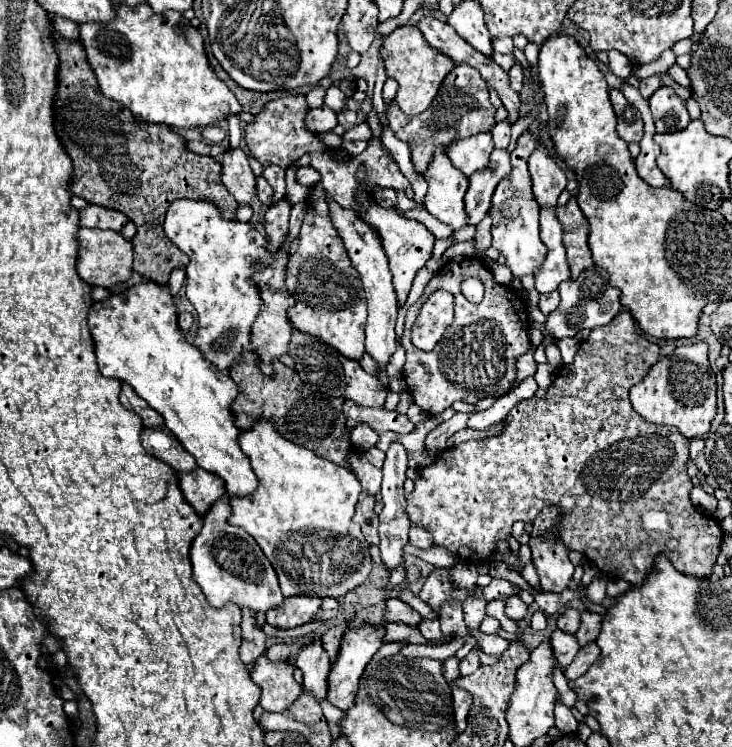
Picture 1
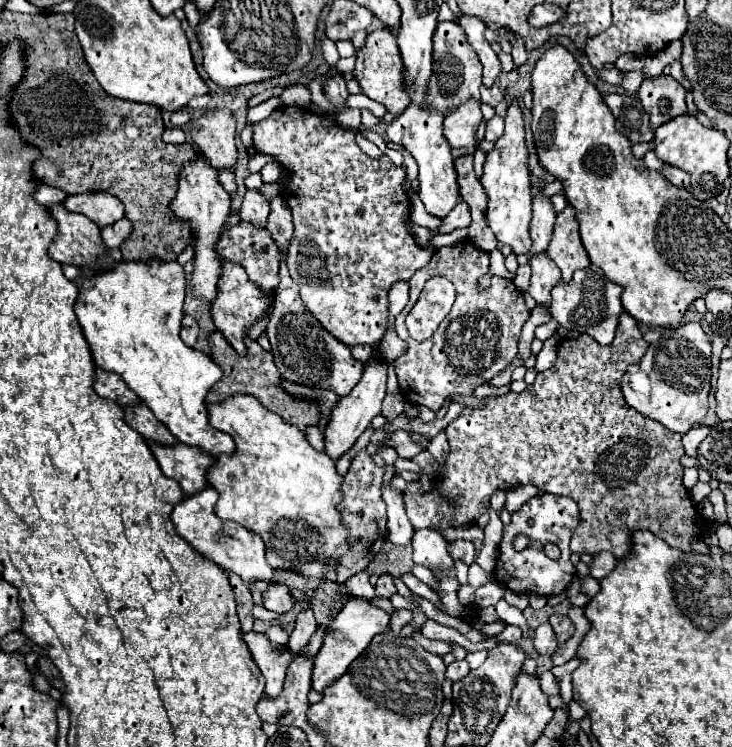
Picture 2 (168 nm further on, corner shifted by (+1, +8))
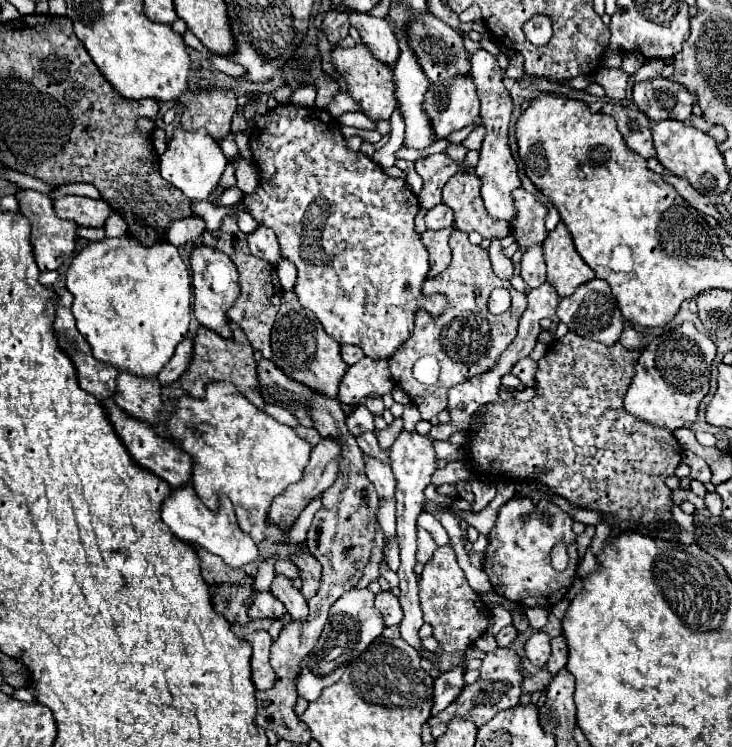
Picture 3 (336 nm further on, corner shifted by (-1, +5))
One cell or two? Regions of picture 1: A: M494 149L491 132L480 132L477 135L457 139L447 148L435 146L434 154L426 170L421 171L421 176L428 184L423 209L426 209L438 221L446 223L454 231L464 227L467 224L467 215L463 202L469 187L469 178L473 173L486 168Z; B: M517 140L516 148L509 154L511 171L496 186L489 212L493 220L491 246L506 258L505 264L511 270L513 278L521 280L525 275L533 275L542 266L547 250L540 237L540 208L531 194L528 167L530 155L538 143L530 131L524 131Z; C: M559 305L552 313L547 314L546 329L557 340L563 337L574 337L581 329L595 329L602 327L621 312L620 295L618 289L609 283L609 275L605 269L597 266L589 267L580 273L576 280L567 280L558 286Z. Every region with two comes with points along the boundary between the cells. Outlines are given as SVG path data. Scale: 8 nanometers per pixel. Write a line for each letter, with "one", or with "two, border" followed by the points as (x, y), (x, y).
A: two, border (446, 148), (445, 152), (449, 160), (469, 177)
B: one
C: one

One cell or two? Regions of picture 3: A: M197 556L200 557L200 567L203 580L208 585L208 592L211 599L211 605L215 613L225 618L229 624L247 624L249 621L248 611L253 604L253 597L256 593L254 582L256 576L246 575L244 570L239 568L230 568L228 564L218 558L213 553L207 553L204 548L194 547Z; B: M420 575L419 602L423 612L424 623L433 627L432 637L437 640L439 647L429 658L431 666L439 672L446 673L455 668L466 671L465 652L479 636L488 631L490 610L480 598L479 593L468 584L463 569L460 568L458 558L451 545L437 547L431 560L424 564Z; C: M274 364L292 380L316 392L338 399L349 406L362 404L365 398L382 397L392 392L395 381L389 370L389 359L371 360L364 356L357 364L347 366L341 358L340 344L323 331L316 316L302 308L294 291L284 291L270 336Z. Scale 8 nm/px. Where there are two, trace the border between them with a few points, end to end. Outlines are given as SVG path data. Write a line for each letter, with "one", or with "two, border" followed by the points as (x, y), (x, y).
A: two, border (245, 574), (234, 583), (214, 582), (208, 585)
B: one
C: two, border (349, 366), (339, 380), (338, 398)

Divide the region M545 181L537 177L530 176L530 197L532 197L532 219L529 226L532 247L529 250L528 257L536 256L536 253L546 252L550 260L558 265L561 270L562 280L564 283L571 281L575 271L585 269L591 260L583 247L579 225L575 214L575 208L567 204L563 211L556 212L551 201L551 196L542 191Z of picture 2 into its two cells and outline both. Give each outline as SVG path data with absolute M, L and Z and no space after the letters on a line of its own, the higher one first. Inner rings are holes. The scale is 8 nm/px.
M530 176L532 219L529 232L532 247L528 253L529 258L536 256L536 253L546 252L557 218L557 212L551 201L551 196L542 191L542 186L545 186L545 181Z
M567 204L563 211L557 212L552 238L546 253L561 270L564 283L571 281L575 271L585 269L591 264L581 241L575 208L572 205Z

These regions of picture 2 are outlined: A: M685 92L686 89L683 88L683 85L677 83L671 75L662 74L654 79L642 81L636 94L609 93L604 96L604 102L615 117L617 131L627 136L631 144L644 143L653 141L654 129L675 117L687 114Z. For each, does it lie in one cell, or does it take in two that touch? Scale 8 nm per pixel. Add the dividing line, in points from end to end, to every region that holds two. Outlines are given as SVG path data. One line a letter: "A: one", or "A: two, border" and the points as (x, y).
A: two, border (636, 94), (642, 104), (642, 108), (649, 117), (649, 125), (653, 130)

